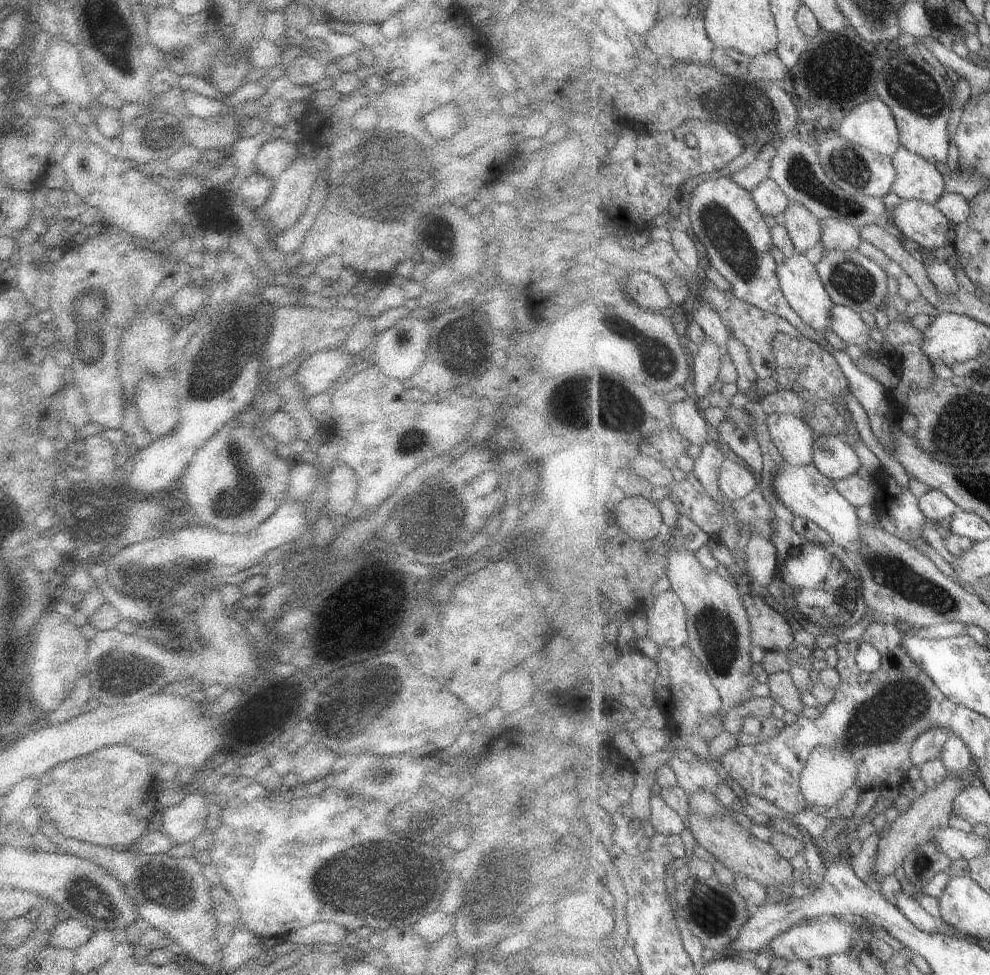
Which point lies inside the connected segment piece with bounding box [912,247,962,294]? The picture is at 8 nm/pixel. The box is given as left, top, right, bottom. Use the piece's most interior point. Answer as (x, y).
(942, 273)

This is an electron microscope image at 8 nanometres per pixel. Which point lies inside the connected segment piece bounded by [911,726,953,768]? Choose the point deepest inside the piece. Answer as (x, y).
(932, 744)

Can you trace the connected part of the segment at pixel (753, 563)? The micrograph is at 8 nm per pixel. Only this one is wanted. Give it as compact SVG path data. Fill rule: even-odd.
M758 533L752 534L745 548L749 573L753 576L757 590L770 586L781 566L779 565L779 548L774 541Z

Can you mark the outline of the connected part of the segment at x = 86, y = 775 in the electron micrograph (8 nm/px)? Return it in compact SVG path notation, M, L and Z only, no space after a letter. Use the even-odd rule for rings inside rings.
M108 745L91 753L74 757L48 770L40 778L40 800L46 816L66 838L78 838L93 845L130 849L131 844L146 836L148 824L158 810L154 785L155 764L140 751L126 745Z

